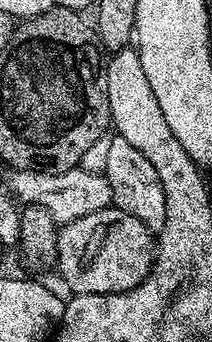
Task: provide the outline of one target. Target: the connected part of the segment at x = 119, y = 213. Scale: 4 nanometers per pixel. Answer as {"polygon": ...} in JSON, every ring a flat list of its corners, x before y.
{"polygon":[[109,207,102,211,94,211,94,215,82,215,82,219,74,219,70,223,59,226,58,229,58,247,56,248,55,268,60,268,60,277,66,284,72,288,73,294,78,293,121,293,122,291,130,291,134,287,138,287,138,283,142,283,142,279,146,279,146,275,152,269,152,263,156,259,156,241,154,235,146,227,146,223,141,223,138,219,134,219,134,215,126,215,126,211]]}

